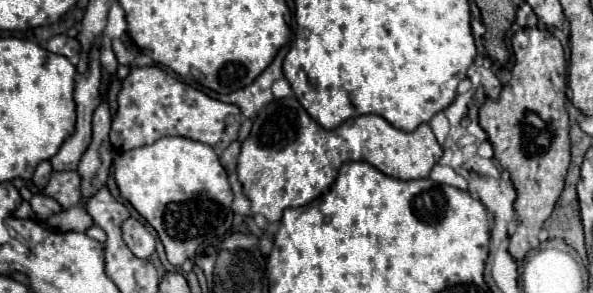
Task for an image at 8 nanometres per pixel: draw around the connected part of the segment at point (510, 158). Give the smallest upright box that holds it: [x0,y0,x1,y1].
[479,29,571,261]

